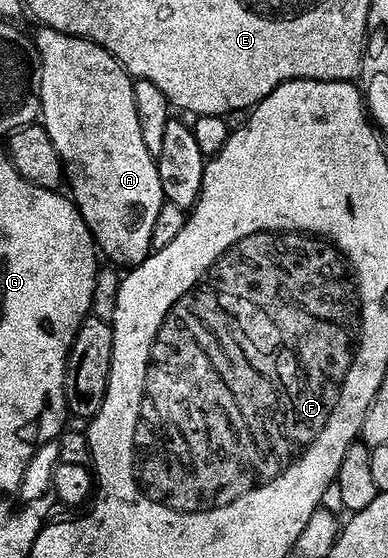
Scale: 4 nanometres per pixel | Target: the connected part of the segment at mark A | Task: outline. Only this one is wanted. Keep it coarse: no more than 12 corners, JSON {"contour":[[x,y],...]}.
{"contour":[[40,26],[40,115],[71,199],[116,266],[165,204],[133,77]]}

